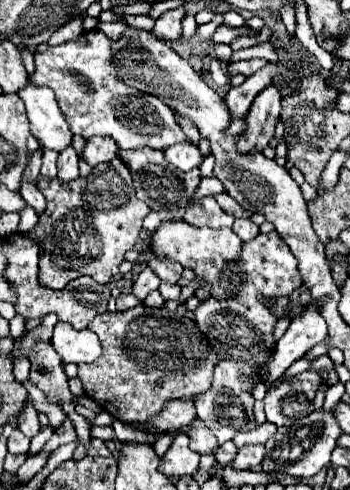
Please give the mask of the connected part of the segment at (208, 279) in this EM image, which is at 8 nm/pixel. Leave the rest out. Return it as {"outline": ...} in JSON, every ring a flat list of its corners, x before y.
{"outline":[[183,219,175,221,163,221,151,235,151,253,157,259,173,259,181,263,183,267,189,267,195,271,197,277,203,277,201,285,211,285,213,297,231,297,233,291,227,287,227,269,229,261,237,259,241,249,239,237,229,229,211,229,211,227,191,227]]}

